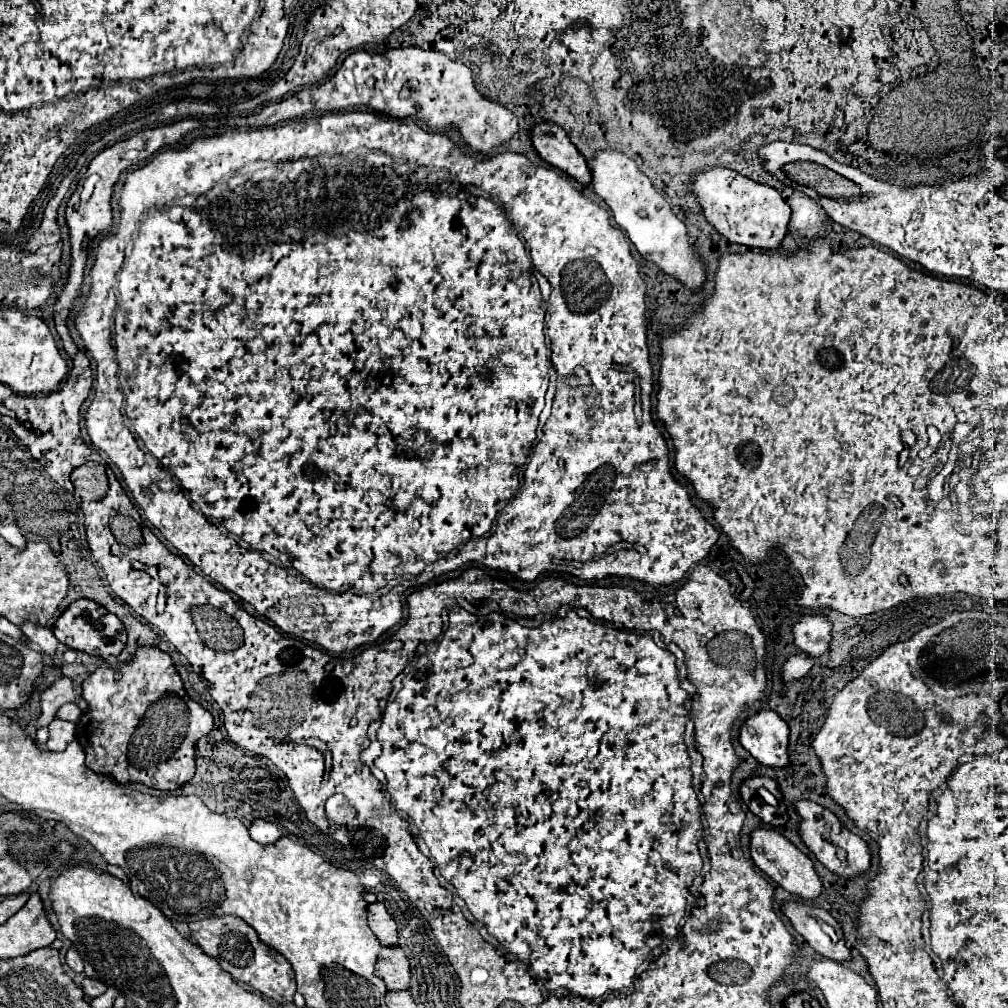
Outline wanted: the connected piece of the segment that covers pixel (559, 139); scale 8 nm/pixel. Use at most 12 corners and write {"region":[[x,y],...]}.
{"region":[[553,123],[531,139],[543,161],[581,185],[591,183],[585,157]]}

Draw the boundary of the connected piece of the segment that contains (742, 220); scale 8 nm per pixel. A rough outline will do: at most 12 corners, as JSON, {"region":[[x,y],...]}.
{"region":[[733,169],[691,191],[729,241],[779,249],[791,217],[777,189]]}

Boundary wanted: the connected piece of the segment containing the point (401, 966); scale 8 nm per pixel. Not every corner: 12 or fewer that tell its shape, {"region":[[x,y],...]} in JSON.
{"region":[[381,945],[375,973],[387,989],[409,989],[399,945]]}

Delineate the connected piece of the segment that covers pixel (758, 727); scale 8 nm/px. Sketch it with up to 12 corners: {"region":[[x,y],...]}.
{"region":[[761,711],[741,745],[767,767],[789,767],[789,725]]}

